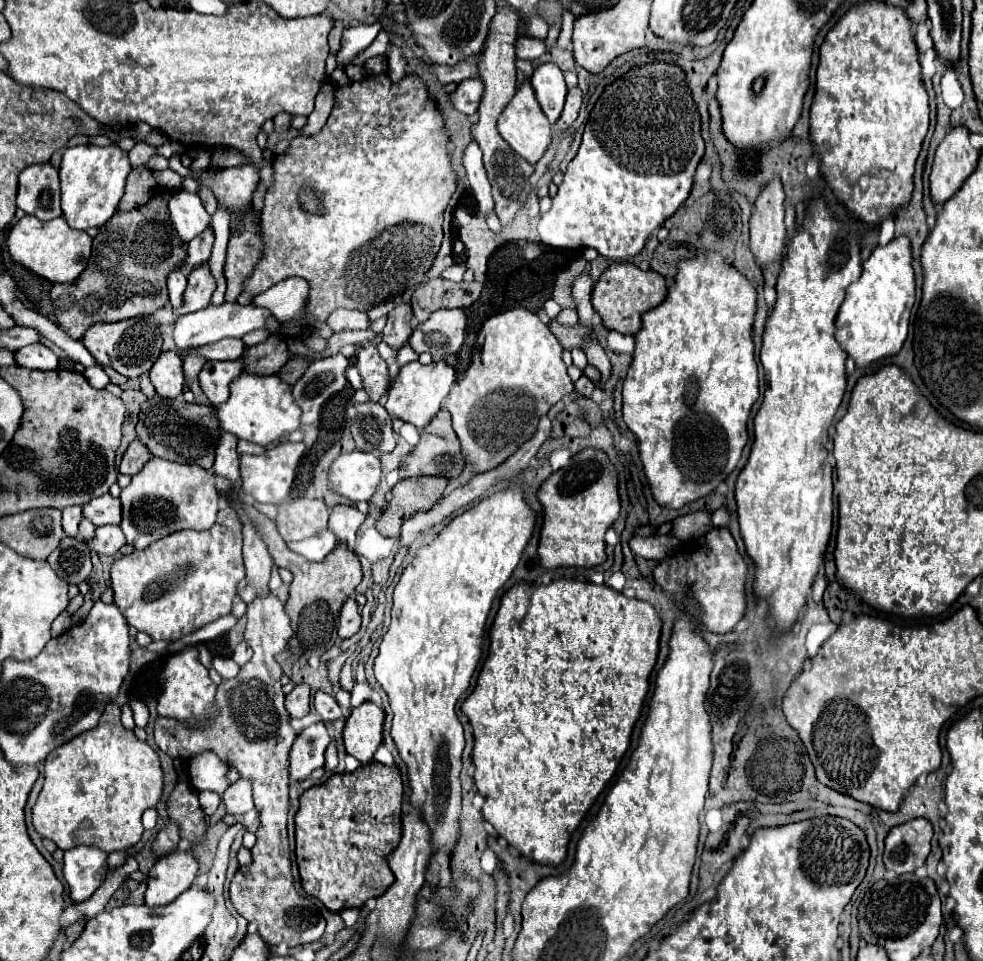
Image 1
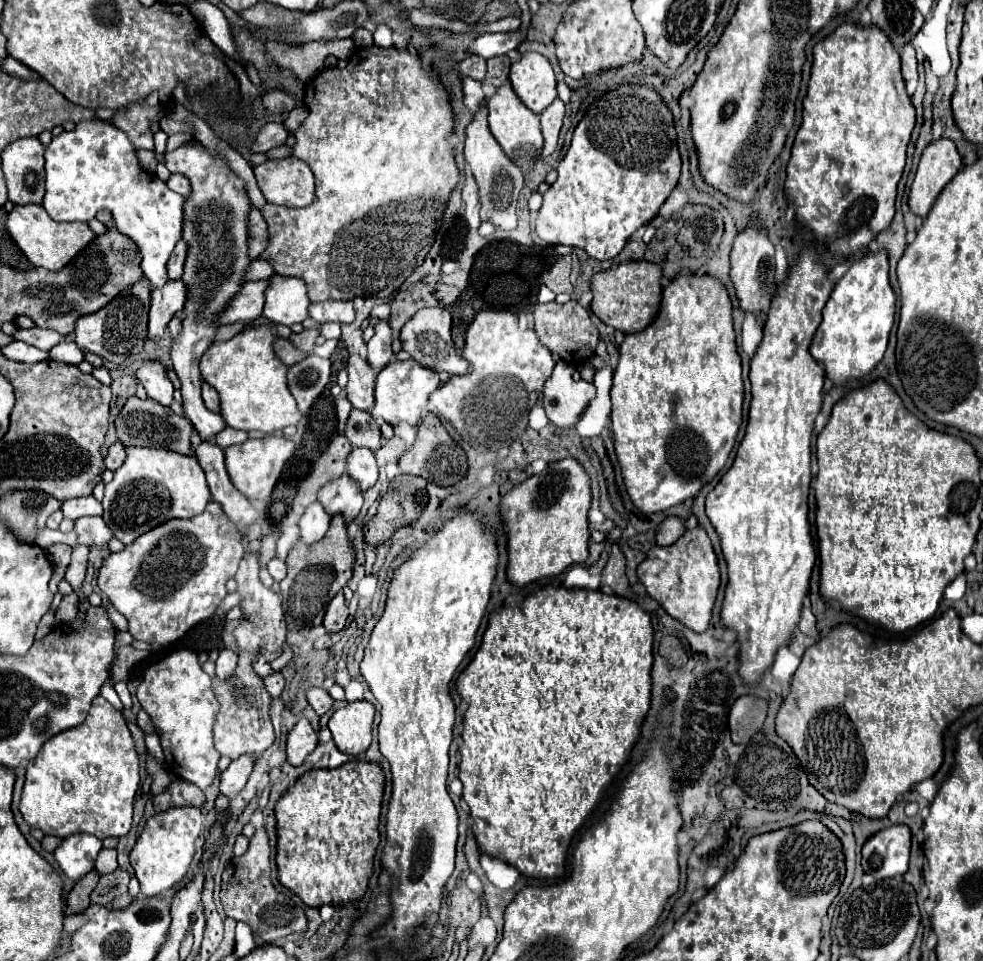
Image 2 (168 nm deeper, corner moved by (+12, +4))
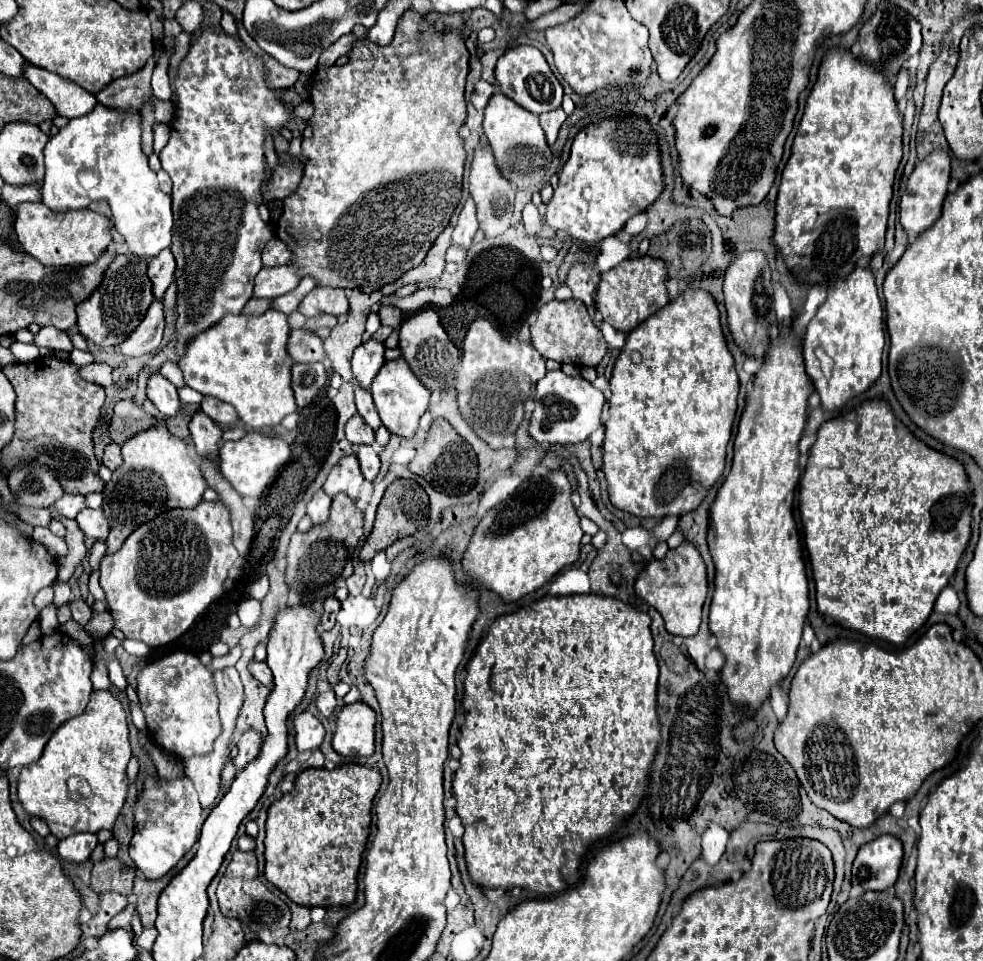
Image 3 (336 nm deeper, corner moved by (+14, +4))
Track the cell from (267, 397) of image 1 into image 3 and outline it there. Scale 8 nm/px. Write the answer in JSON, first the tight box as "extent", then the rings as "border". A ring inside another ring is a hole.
{"extent":[178,309,298,429],"border":[[[268,309],[260,317],[228,315],[220,323],[216,323],[216,327],[204,331],[196,339],[192,339],[192,345],[186,347],[186,355],[178,365],[184,373],[184,381],[188,387],[200,391],[202,395],[210,395],[224,403],[230,403],[236,409],[238,419],[244,425],[248,425],[252,429],[276,427],[276,425],[280,425],[280,421],[286,415],[290,415],[298,409],[292,387],[290,387],[290,369],[292,369],[294,361],[286,353],[288,333],[290,333],[288,317],[280,311]]]}

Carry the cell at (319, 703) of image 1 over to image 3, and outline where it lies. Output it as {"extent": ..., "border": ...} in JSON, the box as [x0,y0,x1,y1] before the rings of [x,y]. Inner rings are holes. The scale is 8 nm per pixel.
{"extent":[316,691,338,719],"border":[[[324,691],[324,693],[316,695],[316,707],[325,718],[330,719],[332,717],[332,711],[334,711],[336,705],[338,703],[336,703],[336,697],[334,697],[334,691]]]}

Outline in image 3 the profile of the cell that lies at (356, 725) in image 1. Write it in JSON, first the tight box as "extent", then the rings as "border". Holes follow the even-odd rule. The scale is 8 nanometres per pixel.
{"extent":[332,701,376,757],"border":[[[362,701],[344,705],[336,717],[332,747],[344,757],[368,757],[374,753],[376,713]]]}

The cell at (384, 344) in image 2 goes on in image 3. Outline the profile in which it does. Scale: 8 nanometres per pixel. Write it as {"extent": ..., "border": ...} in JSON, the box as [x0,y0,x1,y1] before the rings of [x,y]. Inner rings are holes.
{"extent":[352,339,384,389],"border":[[[368,339],[366,343],[362,343],[352,357],[352,373],[354,379],[358,381],[360,387],[370,389],[372,379],[376,377],[376,373],[380,371],[380,367],[384,365],[384,343],[376,341],[376,339]]]}

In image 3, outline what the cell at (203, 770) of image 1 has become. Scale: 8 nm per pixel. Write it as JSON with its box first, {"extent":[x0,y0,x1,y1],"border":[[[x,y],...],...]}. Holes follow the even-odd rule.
{"extent":[136,651,222,761],"border":[[[176,651],[154,663],[148,663],[138,673],[136,681],[136,693],[148,723],[148,733],[158,747],[174,753],[182,761],[208,755],[208,751],[214,749],[214,741],[222,733],[222,723],[218,717],[218,695],[212,671],[202,665],[194,653]]]}

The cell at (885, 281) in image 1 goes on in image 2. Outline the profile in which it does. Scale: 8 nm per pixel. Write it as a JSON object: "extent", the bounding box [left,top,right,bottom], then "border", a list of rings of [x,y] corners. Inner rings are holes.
{"extent":[810,251,896,385],"border":[[[884,251],[868,253],[856,259],[836,283],[828,303],[822,309],[822,323],[814,333],[810,355],[822,363],[826,377],[834,385],[860,379],[882,361],[888,335],[894,325],[894,313],[896,295],[888,281],[888,257]]]}

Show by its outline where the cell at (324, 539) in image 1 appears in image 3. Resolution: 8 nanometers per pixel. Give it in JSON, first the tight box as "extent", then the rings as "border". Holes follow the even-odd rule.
{"extent":[306,491,332,525],"border":[[[316,491],[316,495],[312,497],[312,501],[308,503],[308,511],[306,515],[312,519],[314,525],[322,525],[328,521],[328,515],[330,515],[330,503],[332,499],[328,495],[324,495],[324,491]]]}

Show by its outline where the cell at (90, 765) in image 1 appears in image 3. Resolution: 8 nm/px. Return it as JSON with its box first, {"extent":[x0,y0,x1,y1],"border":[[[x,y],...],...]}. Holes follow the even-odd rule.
{"extent":[18,691,132,839],"border":[[[94,691],[86,711],[60,725],[46,743],[42,757],[22,769],[18,777],[18,799],[24,811],[32,817],[42,819],[48,825],[50,833],[58,839],[84,831],[112,831],[128,797],[130,781],[126,775],[126,765],[130,757],[132,751],[126,713],[120,701],[116,701],[110,691]],[[72,775],[84,777],[92,787],[86,799],[70,799],[66,781]]]}

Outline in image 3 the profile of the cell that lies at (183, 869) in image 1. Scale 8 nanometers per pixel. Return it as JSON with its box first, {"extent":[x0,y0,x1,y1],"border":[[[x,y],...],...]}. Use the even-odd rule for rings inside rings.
{"extent":[130,777,202,879],"border":[[[148,777],[144,793],[134,807],[134,837],[130,843],[130,859],[146,879],[164,877],[192,845],[198,841],[202,829],[202,807],[196,789],[188,777],[176,781],[160,781]]]}

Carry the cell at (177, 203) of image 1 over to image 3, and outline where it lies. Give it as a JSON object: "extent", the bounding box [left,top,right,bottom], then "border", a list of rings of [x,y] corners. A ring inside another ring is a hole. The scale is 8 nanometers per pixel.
{"extent":[40,103,174,259],"border":[[[98,103],[92,113],[70,119],[64,129],[60,129],[54,137],[50,137],[44,149],[44,165],[46,165],[46,177],[40,191],[42,191],[42,203],[48,209],[64,213],[72,209],[88,209],[92,201],[108,201],[112,209],[112,223],[116,231],[124,237],[130,253],[142,259],[152,259],[162,249],[172,245],[172,225],[174,225],[172,199],[170,195],[160,191],[156,173],[148,167],[148,157],[140,149],[138,111],[118,111]]]}

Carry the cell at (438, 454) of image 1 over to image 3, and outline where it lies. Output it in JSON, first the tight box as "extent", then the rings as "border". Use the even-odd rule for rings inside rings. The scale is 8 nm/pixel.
{"extent":[408,419,478,495],"border":[[[434,419],[422,449],[418,449],[418,453],[410,461],[408,469],[412,473],[424,477],[430,485],[438,487],[438,491],[442,491],[442,493],[460,495],[476,485],[478,461],[476,461],[476,455],[474,457],[472,455],[474,455],[472,447],[452,429],[452,425],[446,419]]]}

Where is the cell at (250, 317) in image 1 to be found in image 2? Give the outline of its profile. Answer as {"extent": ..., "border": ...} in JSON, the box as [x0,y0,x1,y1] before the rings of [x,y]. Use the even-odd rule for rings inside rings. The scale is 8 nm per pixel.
{"extent":[218,279,268,325],"border":[[[268,279],[262,281],[246,281],[240,293],[230,301],[230,307],[222,313],[218,323],[228,325],[234,321],[252,321],[262,315],[264,307],[264,291],[268,287]]]}

